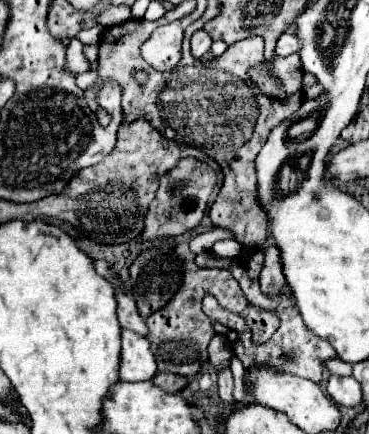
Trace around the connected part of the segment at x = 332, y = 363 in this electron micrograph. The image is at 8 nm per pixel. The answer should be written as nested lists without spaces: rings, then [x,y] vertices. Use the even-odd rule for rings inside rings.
[[[331,358],[331,360],[327,360],[327,368],[329,368],[329,372],[333,374],[339,374],[339,376],[349,376],[351,374],[351,364],[347,364],[347,362],[343,362],[343,360],[339,360],[339,358]]]

